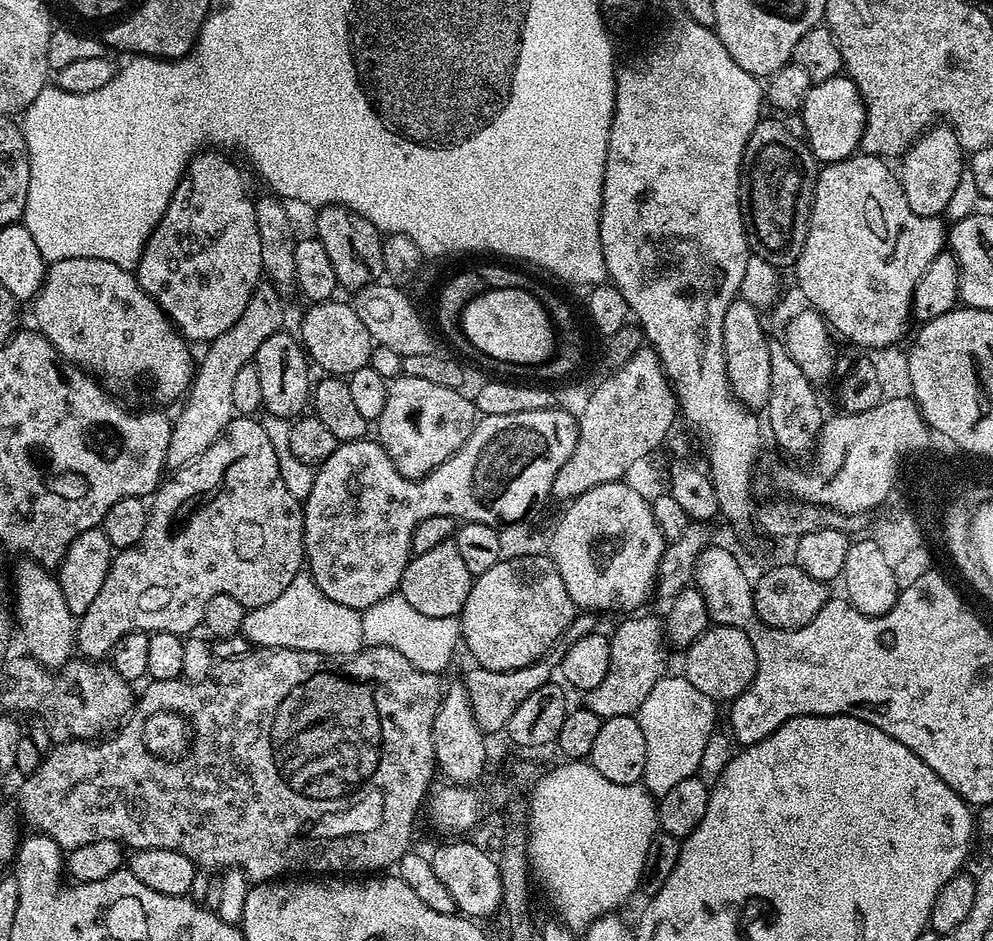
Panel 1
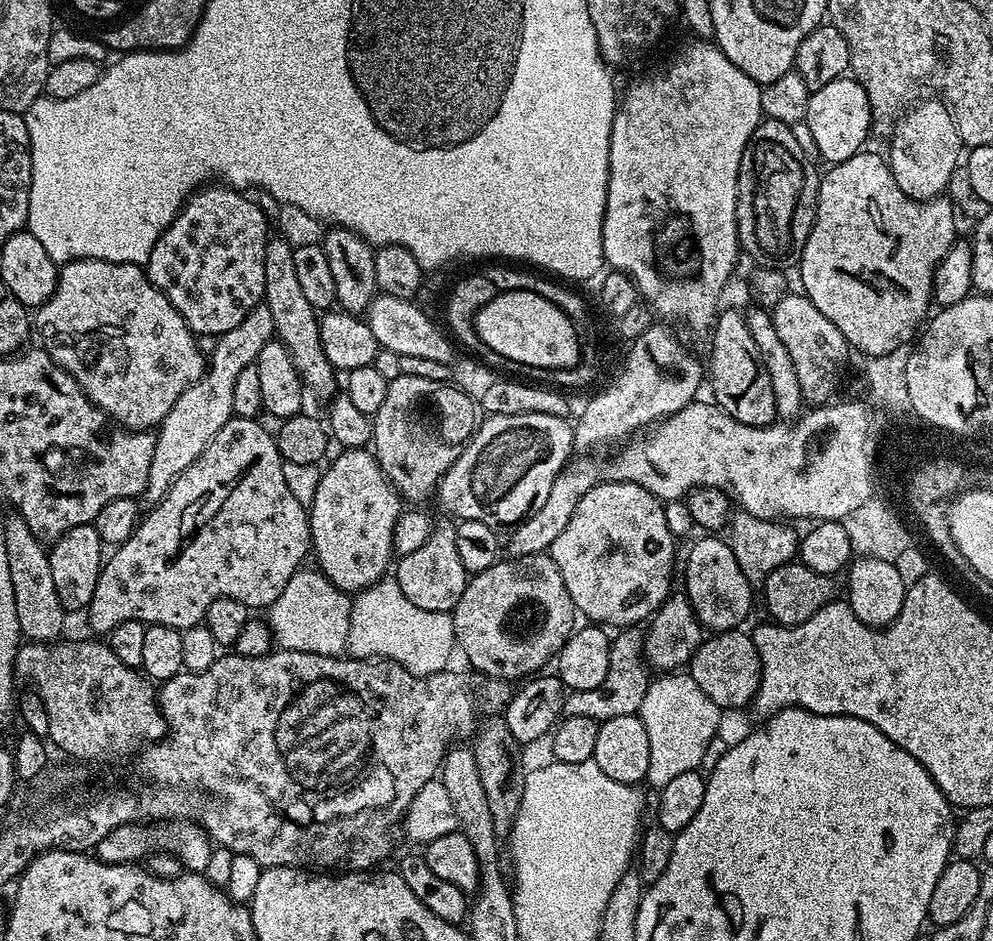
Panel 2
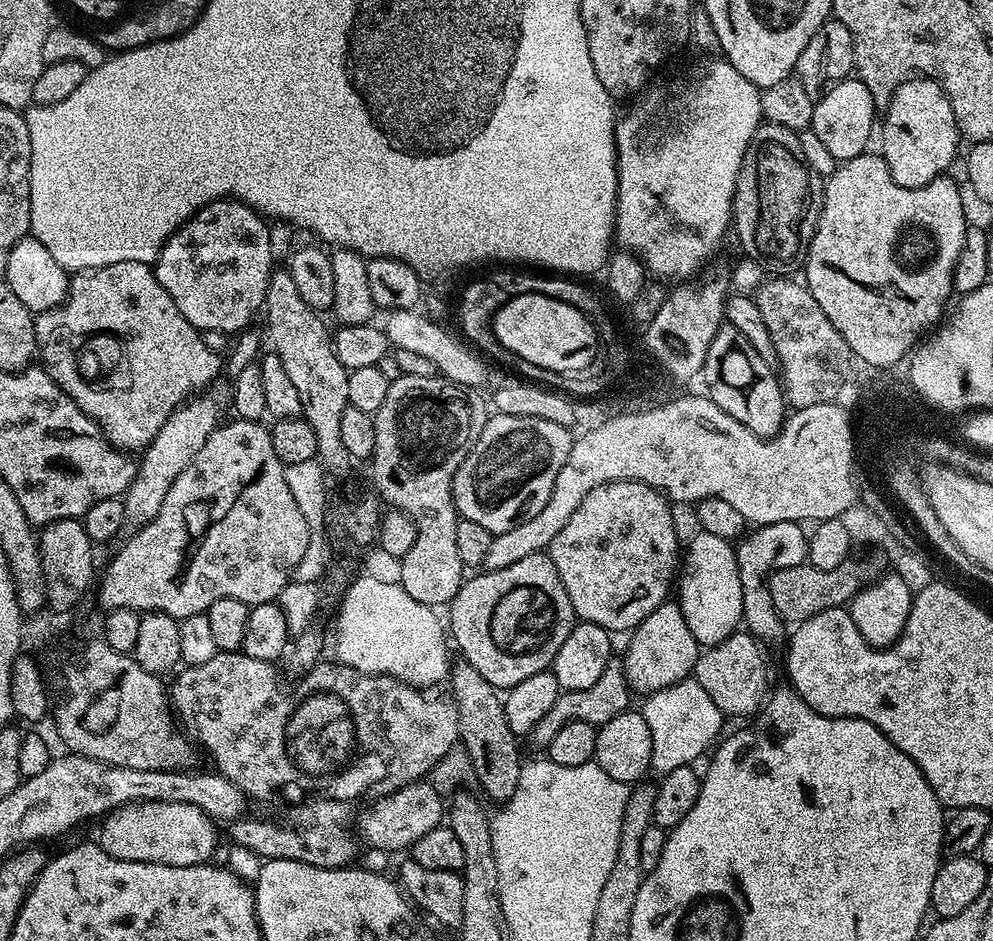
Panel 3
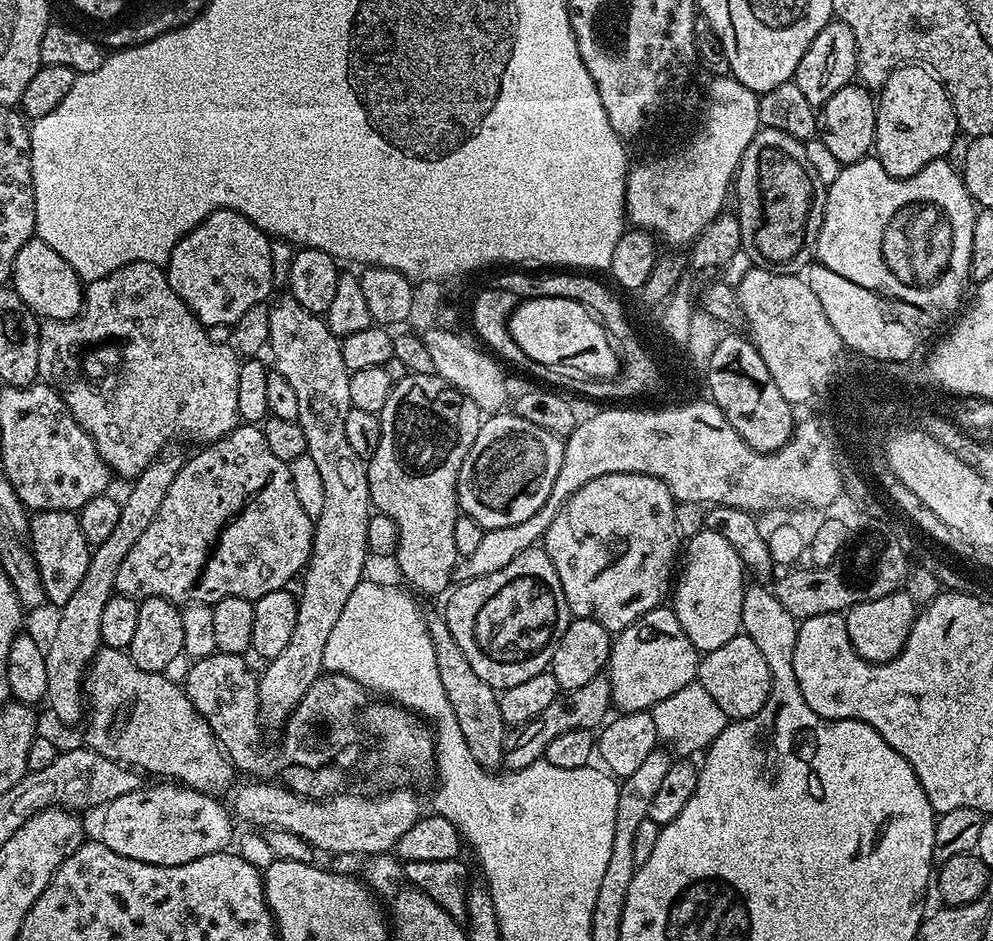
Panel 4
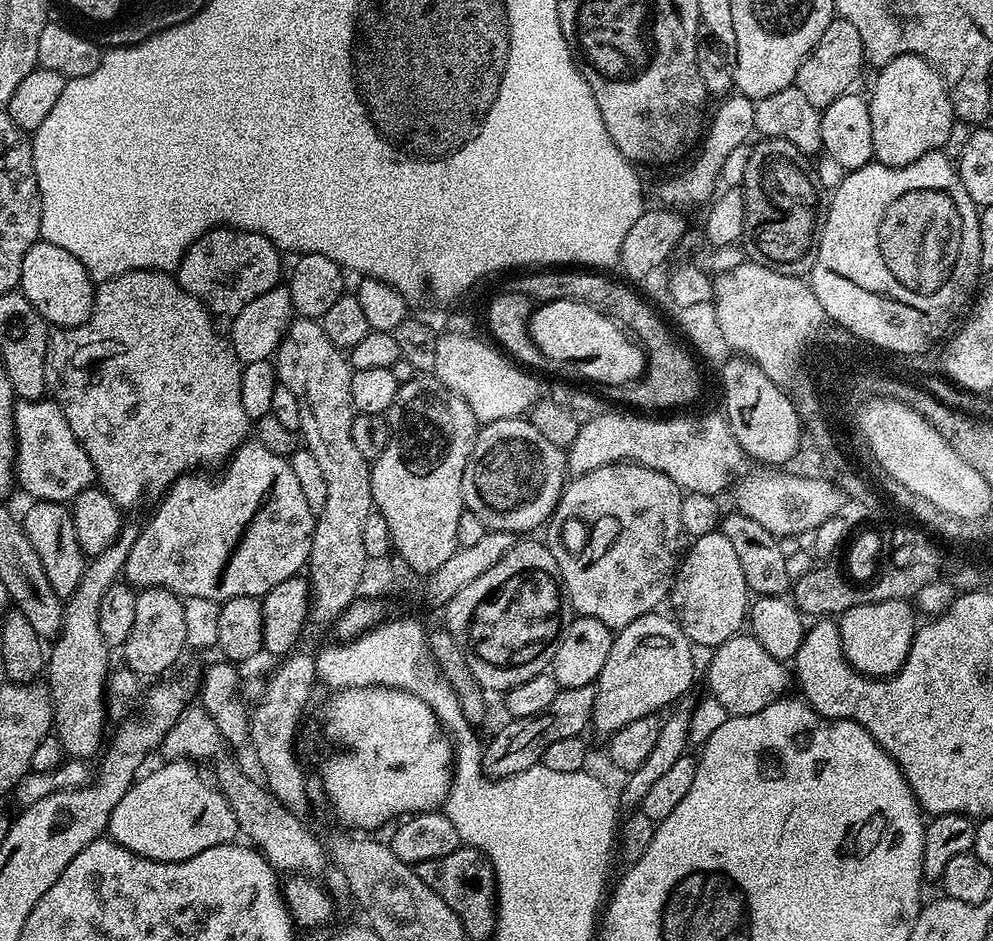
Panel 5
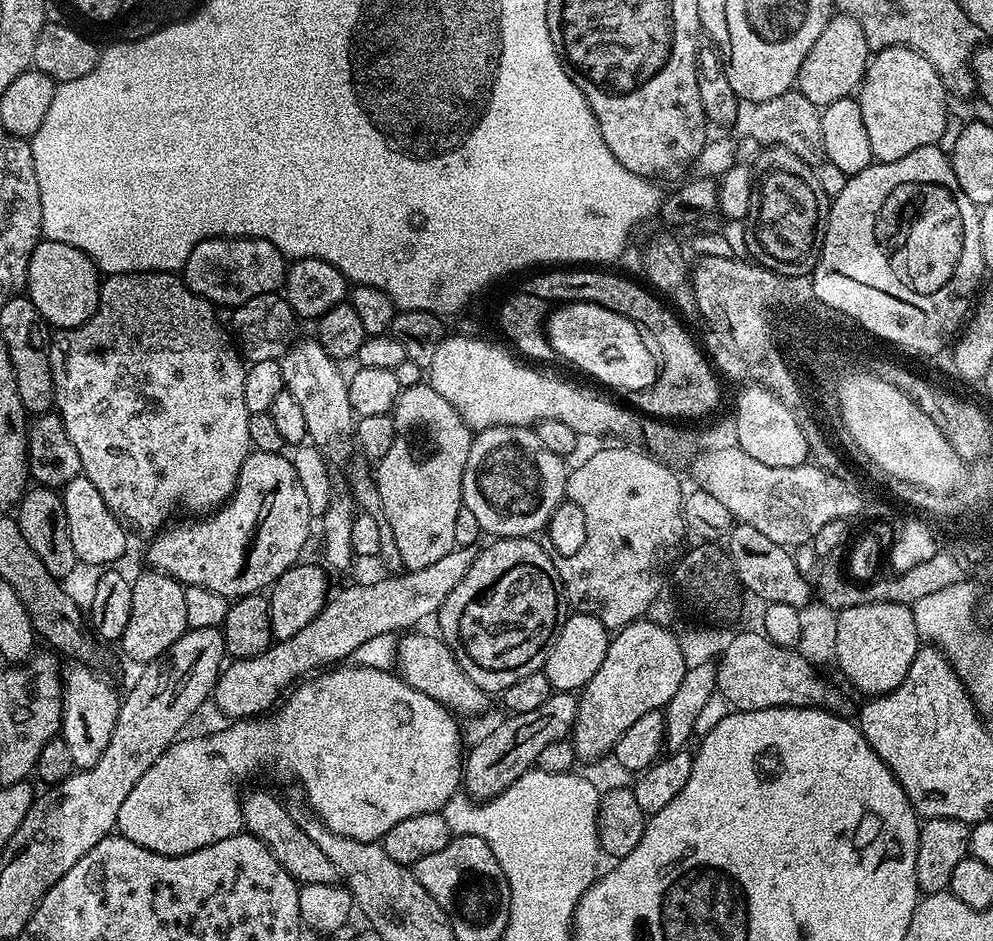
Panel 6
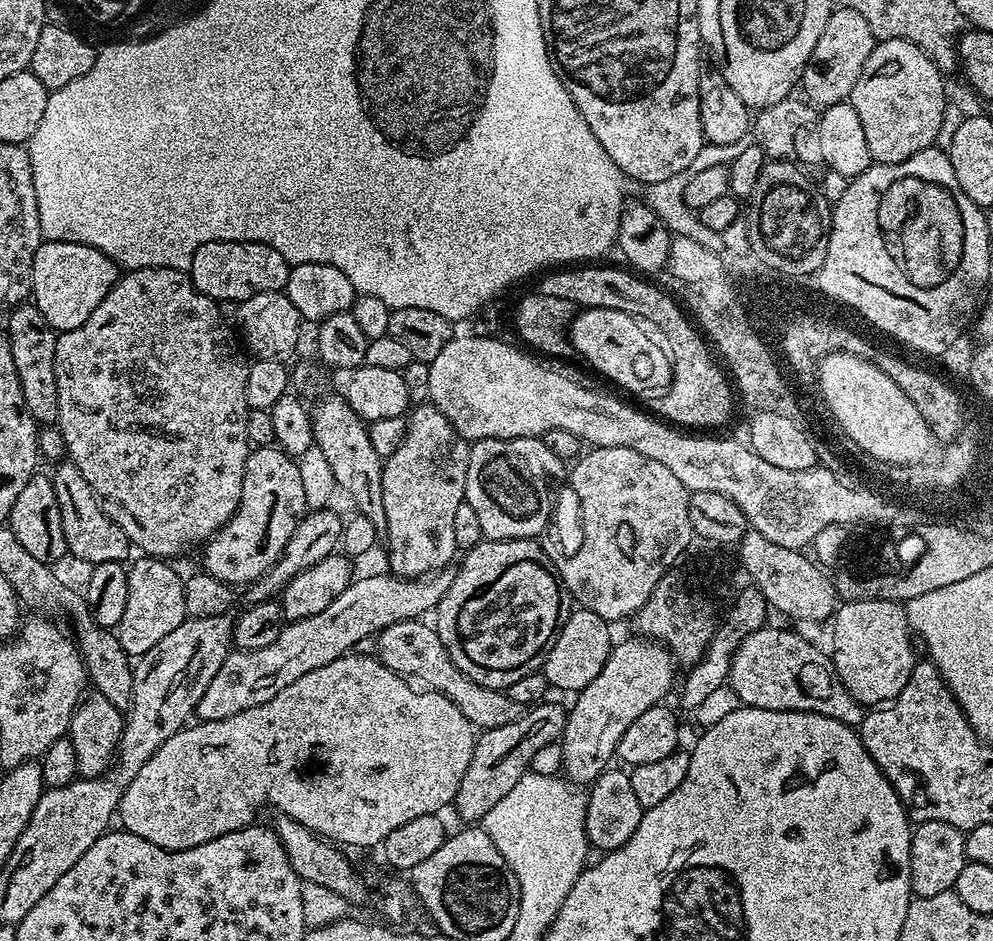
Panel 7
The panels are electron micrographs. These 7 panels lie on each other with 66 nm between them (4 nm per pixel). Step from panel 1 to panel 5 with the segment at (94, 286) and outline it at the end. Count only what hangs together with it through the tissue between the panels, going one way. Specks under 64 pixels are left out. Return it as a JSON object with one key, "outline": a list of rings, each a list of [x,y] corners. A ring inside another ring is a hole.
{"outline":[[[130,268],[117,276],[109,276],[104,284],[95,289],[92,301],[92,313],[85,324],[73,328],[56,328],[49,335],[46,346],[46,382],[51,399],[55,400],[74,430],[74,438],[86,450],[90,462],[96,471],[96,480],[104,493],[122,510],[132,508],[144,492],[163,493],[176,479],[197,470],[208,470],[211,464],[223,465],[228,457],[236,451],[250,436],[250,421],[246,410],[242,410],[242,382],[240,370],[242,363],[235,356],[232,345],[227,339],[214,334],[213,317],[198,298],[194,298],[177,282],[175,275],[154,268]]]}

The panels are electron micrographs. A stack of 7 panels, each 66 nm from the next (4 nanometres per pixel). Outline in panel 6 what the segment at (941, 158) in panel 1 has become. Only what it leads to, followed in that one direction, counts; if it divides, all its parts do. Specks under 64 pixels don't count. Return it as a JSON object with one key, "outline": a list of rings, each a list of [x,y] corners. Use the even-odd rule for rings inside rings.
{"outline":[[[902,46],[879,49],[869,59],[864,82],[858,89],[858,99],[862,110],[862,122],[866,125],[866,135],[870,137],[870,150],[879,163],[898,162],[906,154],[914,154],[922,146],[939,145],[942,130],[946,130],[950,119],[948,113],[949,92],[938,78],[934,66],[922,54]]]}

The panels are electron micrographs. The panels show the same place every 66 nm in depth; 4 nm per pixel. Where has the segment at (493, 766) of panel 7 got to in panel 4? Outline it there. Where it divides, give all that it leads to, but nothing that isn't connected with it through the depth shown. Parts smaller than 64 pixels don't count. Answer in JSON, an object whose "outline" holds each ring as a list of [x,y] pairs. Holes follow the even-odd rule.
{"outline":[[[604,674],[590,678],[590,682],[586,682],[586,686],[561,691],[560,695],[554,698],[554,702],[550,702],[550,706],[546,706],[546,710],[542,710],[542,714],[538,714],[538,718],[520,725],[519,728],[511,729],[507,733],[504,742],[503,767],[508,770],[519,770],[530,766],[534,761],[541,759],[546,746],[550,746],[550,742],[554,742],[554,738],[558,738],[558,734],[566,734],[566,730],[599,729],[609,719],[608,708],[612,707],[610,682],[607,675]]]}

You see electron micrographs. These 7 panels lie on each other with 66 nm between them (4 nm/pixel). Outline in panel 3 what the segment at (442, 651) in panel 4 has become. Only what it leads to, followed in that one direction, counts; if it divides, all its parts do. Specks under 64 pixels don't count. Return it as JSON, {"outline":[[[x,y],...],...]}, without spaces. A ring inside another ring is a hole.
{"outline":[[[460,663],[450,672],[450,694],[459,712],[461,745],[468,755],[469,767],[474,778],[495,803],[504,804],[519,791],[522,782],[522,759],[518,750],[518,738],[510,730],[499,691],[483,678],[474,667]]]}

